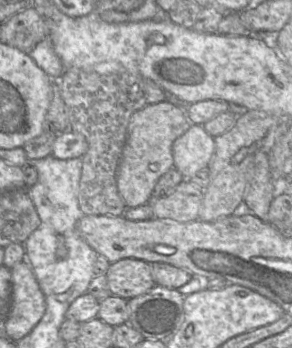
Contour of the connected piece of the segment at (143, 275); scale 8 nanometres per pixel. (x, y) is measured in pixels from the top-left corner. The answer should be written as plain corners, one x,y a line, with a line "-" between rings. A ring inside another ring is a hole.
136,258
111,263
105,276
111,295
126,300
142,295
156,285
150,263

